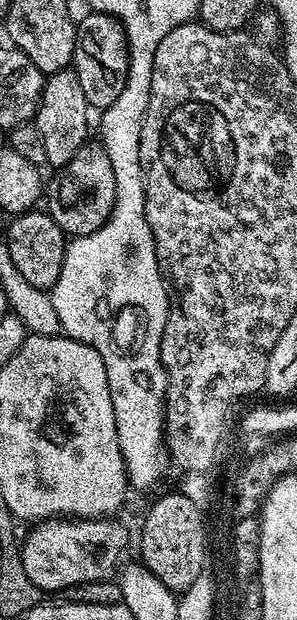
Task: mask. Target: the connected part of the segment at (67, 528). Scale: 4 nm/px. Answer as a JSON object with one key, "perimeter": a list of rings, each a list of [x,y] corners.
{"perimeter":[[[49,519],[33,524],[28,538],[20,545],[22,568],[41,594],[56,593],[59,589],[72,589],[75,585],[92,585],[95,581],[108,581],[121,572],[128,553],[128,529],[120,519]]]}

